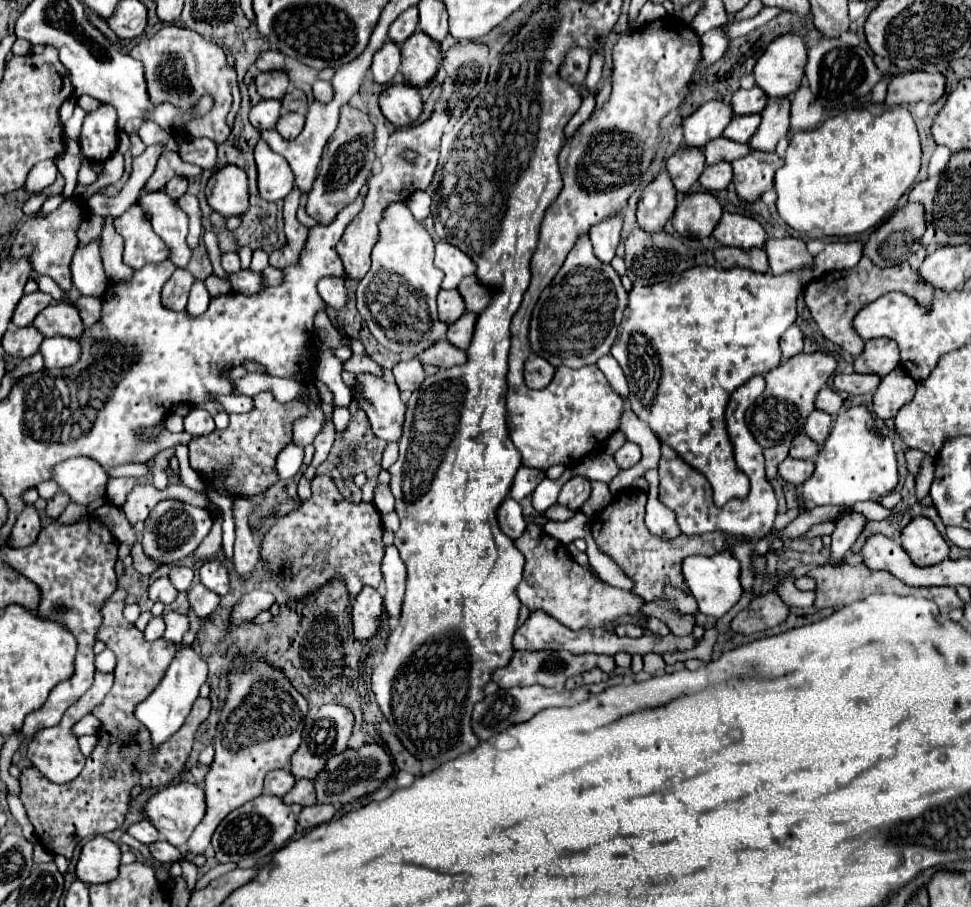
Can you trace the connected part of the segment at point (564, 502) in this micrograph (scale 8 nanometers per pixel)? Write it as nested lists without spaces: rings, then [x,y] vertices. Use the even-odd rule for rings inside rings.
[[[574,476],[562,486],[558,494],[558,504],[570,510],[580,510],[582,504],[588,500],[588,496],[590,496],[590,480],[582,476]]]

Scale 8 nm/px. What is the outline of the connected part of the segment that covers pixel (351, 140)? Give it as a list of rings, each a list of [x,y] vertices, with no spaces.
[[[346,104],[342,108],[340,124],[324,148],[320,172],[318,172],[314,188],[308,194],[308,202],[306,202],[306,212],[318,224],[322,224],[322,226],[330,224],[342,208],[346,208],[350,202],[354,202],[358,198],[358,192],[360,192],[362,184],[368,180],[372,164],[376,160],[374,130],[376,130],[374,124],[370,122],[370,118],[364,112],[360,112],[358,108],[354,108],[350,104]]]

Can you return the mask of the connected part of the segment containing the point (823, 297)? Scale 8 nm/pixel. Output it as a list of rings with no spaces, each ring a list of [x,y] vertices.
[[[862,256],[862,260],[848,270],[838,270],[838,272],[828,272],[816,280],[812,280],[806,288],[804,288],[804,302],[812,312],[812,318],[816,320],[820,332],[834,344],[838,344],[842,350],[846,350],[852,356],[862,354],[864,350],[864,340],[852,330],[852,318],[858,314],[858,310],[862,310],[868,302],[874,302],[876,298],[888,294],[888,292],[902,292],[908,294],[912,298],[916,298],[916,302],[920,306],[930,306],[932,304],[932,294],[934,290],[928,284],[922,284],[918,280],[916,270],[910,268],[908,262],[900,264],[900,266],[892,266],[888,270],[884,268],[876,268],[872,262],[868,262],[868,258]]]

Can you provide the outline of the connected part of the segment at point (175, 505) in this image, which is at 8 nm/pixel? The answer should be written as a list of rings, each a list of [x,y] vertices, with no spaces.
[[[162,500],[156,504],[156,508],[150,512],[144,524],[146,524],[142,534],[144,552],[150,558],[158,558],[158,562],[174,564],[190,556],[200,546],[200,542],[208,536],[212,528],[212,518],[210,518],[210,512],[204,508],[184,508],[184,502]]]

